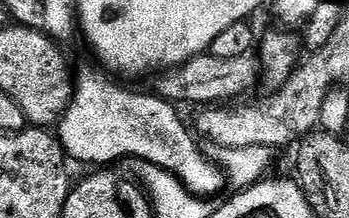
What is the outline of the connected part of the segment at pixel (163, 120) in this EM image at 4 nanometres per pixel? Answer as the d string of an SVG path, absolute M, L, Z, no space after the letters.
M94 66L77 67L74 95L64 116L56 123L56 137L66 151L67 159L74 161L75 158L78 162L87 162L90 168L106 168L111 164L118 164L114 162L121 158L156 164L156 168L164 168L164 172L175 174L196 197L207 200L213 199L213 194L220 193L222 189L227 189L228 179L222 167L208 157L205 149L198 147L199 139L187 123L187 127L182 123L182 118L178 115L179 107L175 103L159 98L154 92L137 94L134 90L125 90L113 82L115 79L105 69Z

